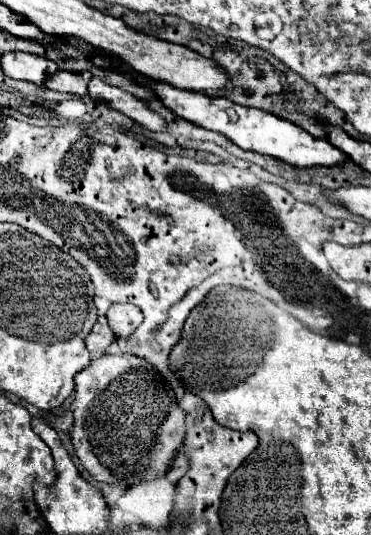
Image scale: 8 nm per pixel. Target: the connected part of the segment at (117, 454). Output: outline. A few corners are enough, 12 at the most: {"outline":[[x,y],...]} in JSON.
{"outline":[[147,361],[75,375],[71,431],[93,479],[163,477],[185,435]]}

